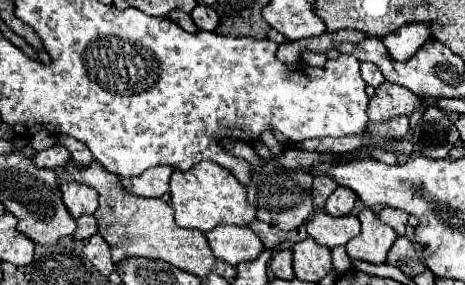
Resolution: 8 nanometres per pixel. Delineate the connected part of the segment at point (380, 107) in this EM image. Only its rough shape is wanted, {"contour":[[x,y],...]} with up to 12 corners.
{"contour":[[384,82],[370,98],[372,122],[412,116],[422,98]]}

